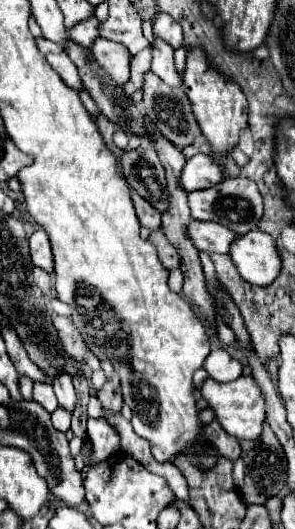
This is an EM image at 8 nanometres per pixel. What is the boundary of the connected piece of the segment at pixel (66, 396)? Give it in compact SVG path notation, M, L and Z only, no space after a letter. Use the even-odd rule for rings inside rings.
M68 374L56 376L52 386L54 386L54 394L58 398L58 406L64 408L66 412L72 412L74 406L76 406L76 392L74 392L74 386L72 386L72 378Z

